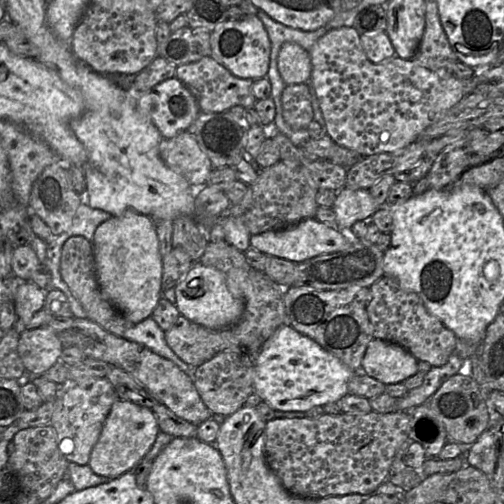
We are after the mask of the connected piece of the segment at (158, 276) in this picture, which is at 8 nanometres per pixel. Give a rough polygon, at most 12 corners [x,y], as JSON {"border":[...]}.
{"border":[[134,210],[97,227],[103,298],[132,324],[162,296],[155,223]]}

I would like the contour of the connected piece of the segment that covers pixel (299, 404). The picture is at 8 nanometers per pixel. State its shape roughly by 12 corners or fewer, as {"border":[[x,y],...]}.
{"border":[[290,324],[254,359],[254,392],[305,412],[349,393],[355,373]]}

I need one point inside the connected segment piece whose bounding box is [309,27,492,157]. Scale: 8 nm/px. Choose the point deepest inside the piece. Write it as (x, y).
(371, 108)

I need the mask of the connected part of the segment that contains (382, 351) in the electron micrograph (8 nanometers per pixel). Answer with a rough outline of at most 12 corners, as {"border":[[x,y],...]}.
{"border":[[373,338],[361,371],[384,384],[417,373],[401,345]]}

